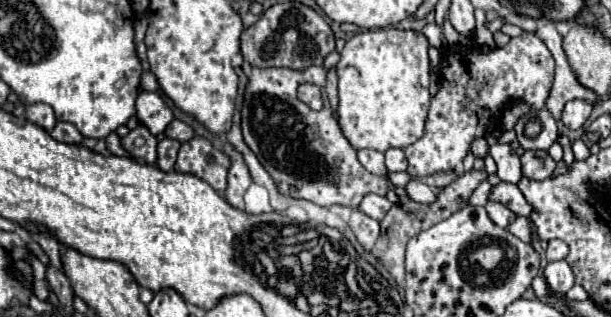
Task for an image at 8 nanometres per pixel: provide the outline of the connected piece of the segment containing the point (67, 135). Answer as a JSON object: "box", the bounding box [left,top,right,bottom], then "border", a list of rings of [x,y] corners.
{"box":[50,122,82,144],"border":[[[56,122],[54,130],[50,132],[54,140],[58,142],[66,142],[66,144],[80,144],[82,142],[82,134],[78,132],[78,128],[70,122]]]}

